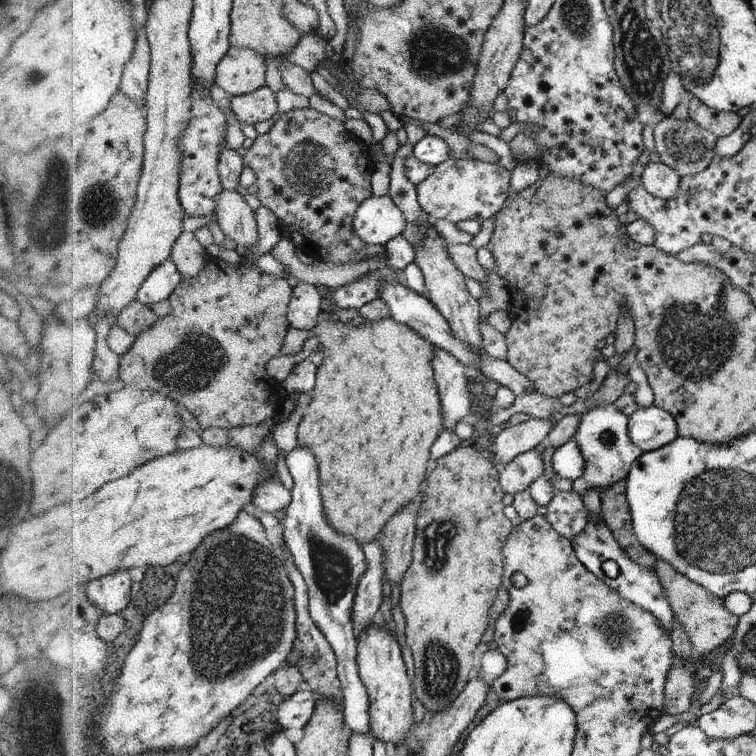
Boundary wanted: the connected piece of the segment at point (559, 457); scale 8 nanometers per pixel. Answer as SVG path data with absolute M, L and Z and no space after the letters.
M573 438L555 450L552 462L554 472L571 481L580 478L586 466L578 443Z

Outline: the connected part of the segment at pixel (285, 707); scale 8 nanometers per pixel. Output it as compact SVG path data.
M309 687L302 689L293 697L283 701L278 713L278 722L289 733L294 730L304 731L315 716L317 704L316 693Z

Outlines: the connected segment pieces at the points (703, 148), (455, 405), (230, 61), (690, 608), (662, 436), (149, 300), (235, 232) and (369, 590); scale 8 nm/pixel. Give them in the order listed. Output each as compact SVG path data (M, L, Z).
M668 115L657 125L653 126L653 132L660 162L673 168L680 177L702 172L716 156L715 146L718 139L717 136L714 136L709 130L699 127L690 118L679 120L675 119L673 115Z
M435 347L431 365L438 383L444 427L453 431L459 420L470 415L473 395L468 382L469 370L455 355L440 347Z
M232 45L220 63L217 84L230 97L250 94L266 86L266 58L255 48Z
M657 558L653 568L665 588L665 594L670 602L671 609L674 611L674 616L681 622L687 636L690 637L696 657L705 658L712 650L716 650L726 640L730 639L738 626L739 616L726 610L723 599L678 572L665 560Z
M654 404L637 408L629 418L627 425L632 442L643 452L662 448L679 436L678 423L672 414Z
M171 258L145 280L144 286L138 293L138 301L154 307L170 299L182 282L182 273Z
M225 188L220 193L216 215L224 234L235 241L245 259L251 253L249 246L254 246L260 238L254 208L239 190Z
M377 539L362 546L366 557L367 569L359 580L351 608L351 619L354 632L358 638L360 632L368 629L374 622L375 614L380 611L384 599L383 550Z

